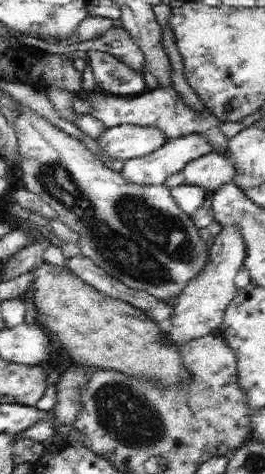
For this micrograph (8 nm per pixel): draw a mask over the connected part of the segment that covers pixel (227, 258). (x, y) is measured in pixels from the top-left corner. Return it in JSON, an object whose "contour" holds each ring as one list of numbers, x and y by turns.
{"contour":[[227,223,222,226,220,233,211,243,211,258,209,267,204,274,188,283,188,286,177,297,177,303,171,307,169,317,159,323,161,331,161,345,180,345,207,334,213,334,221,323,225,307,236,293,233,280,248,258,248,247,242,231,243,224]]}

